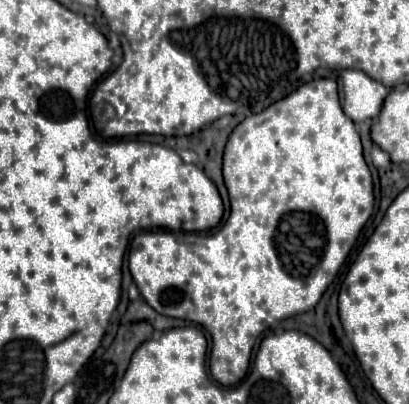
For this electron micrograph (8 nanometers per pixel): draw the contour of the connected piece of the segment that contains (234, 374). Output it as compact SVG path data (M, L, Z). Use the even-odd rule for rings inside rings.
M331 78L311 80L303 86L299 86L293 94L289 94L289 96L281 98L279 102L275 102L273 106L269 106L265 112L245 118L233 130L233 134L229 136L229 142L225 146L223 178L225 178L225 186L227 186L229 198L231 198L231 214L219 232L215 232L215 234L187 232L185 236L183 233L175 234L168 230L141 231L141 234L137 234L133 238L131 248L129 248L129 270L133 274L133 280L135 280L141 296L153 310L157 310L163 316L197 322L211 336L213 345L209 356L210 374L217 384L229 387L237 385L247 376L249 358L251 358L253 346L255 346L255 340L263 330L293 315L313 310L317 306L323 292L333 282L341 264L349 256L361 228L371 218L375 196L373 196L373 178L371 178L369 166L363 158L363 146L361 146L359 132L355 130L355 124L349 122L349 118L345 118L341 104L339 104L339 96L337 96L337 82Z

